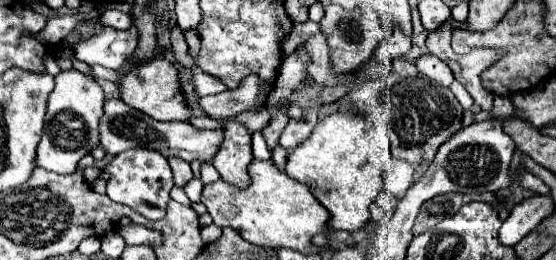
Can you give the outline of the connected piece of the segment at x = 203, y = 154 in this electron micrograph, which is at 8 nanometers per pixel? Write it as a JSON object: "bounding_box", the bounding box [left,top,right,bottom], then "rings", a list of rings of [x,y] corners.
{"bounding_box":[99,100,223,162],"rings":[[[105,100],[103,116],[99,118],[99,144],[105,148],[107,154],[113,156],[131,148],[153,148],[163,152],[167,158],[177,156],[187,162],[199,158],[203,162],[211,162],[221,140],[223,130],[199,130],[189,122],[157,122],[151,116],[133,110],[123,100]]]}

